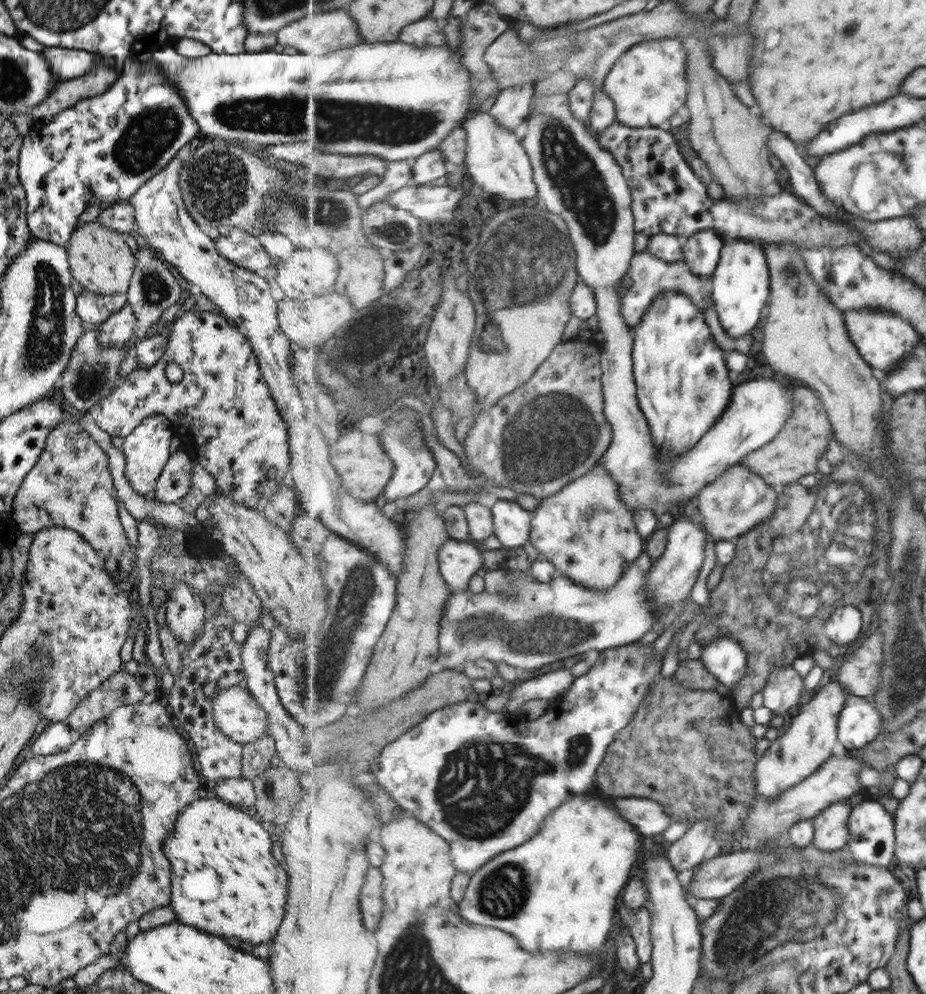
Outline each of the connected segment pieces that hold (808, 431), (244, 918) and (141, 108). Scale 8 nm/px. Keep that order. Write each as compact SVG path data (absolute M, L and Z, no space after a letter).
M809 386L790 389L793 394L793 415L787 421L786 427L771 443L762 446L743 459L741 464L747 466L753 474L759 474L771 486L798 482L803 476L817 473L819 458L824 456L829 448L829 440L834 435L829 414L822 407L819 393Z
M216 797L199 798L184 806L162 851L170 864L169 905L177 921L221 938L237 938L243 947L271 943L283 918L287 876L267 831L252 812L224 803Z
M127 60L122 65L119 78L116 78L112 83L108 84L107 90L96 94L91 98L78 100L73 106L68 106L61 110L60 113L46 123L43 123L22 137L22 145L18 152L17 174L19 182L23 187L25 194L26 206L26 223L33 237L41 241L52 242L61 249L66 249L69 246L70 234L77 227L78 216L89 206L107 207L116 203L125 202L127 198L131 198L134 192L154 174L157 174L175 155L177 150L184 144L194 143L199 136L196 120L189 114L186 102L183 100L177 87L167 78L165 74L160 73L159 66L155 64L155 60Z

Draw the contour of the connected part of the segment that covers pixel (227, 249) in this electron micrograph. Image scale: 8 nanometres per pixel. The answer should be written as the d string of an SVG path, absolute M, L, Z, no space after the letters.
M233 229L225 237L219 236L213 242L224 259L244 269L254 271L270 266L269 255L257 241L255 233Z

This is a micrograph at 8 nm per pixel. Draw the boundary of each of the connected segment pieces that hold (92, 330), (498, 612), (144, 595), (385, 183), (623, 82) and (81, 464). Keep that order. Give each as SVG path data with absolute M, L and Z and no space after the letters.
M84 323L84 332L82 332L82 335L78 338L74 350L70 352L68 363L61 373L62 379L58 388L61 390L61 394L67 403L77 411L88 411L91 409L91 406L95 406L101 399L107 398L107 396L111 394L111 391L121 385L124 381L124 379L118 381L117 366L119 366L119 363L123 360L124 356L127 356L127 353L122 351L123 345L121 344L120 346L102 346L102 344L98 344L96 336L98 335L99 325L100 324L85 325Z
M641 553L630 563L630 567L626 568L614 587L600 591L580 585L567 576L543 583L537 581L530 572L515 570L510 571L514 594L509 594L509 598L505 597L505 594L490 593L486 589L481 593L458 592L450 589L452 595L448 600L446 614L442 621L441 649L437 668L459 671L472 662L478 665L502 662L511 665L517 671L523 669L533 671L545 664L575 654L583 654L589 650L601 652L635 643L647 632L651 632L660 620L658 615L660 604L648 599L648 580L650 580L651 569L654 568L654 561L649 553Z
M137 522L137 544L135 544L136 566L138 567L139 583L137 586L137 608L131 613L131 626L123 646L119 649L119 660L122 663L129 661L137 629L143 621L143 614L150 603L149 588L152 584L149 560L152 550L159 545L159 533L155 525L149 522Z
M413 160L390 161L382 181L375 188L357 197L359 207L365 210L375 203L385 202L392 192L407 186L411 178L414 178Z
M663 37L635 44L618 59L603 89L615 103L617 122L630 127L666 127L690 94L683 40Z
M61 421L47 434L45 445L35 465L25 474L12 500L11 520L20 533L35 534L49 526L61 526L77 532L109 564L122 564L121 553L127 546L126 534L117 515L115 488L109 475L108 458L84 431L80 421Z

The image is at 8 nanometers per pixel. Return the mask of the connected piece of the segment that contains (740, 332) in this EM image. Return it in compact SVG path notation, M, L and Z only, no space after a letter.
M738 239L724 243L718 267L711 276L711 291L720 324L729 337L741 338L759 324L761 310L769 304L767 300L772 294L769 265L758 240Z

